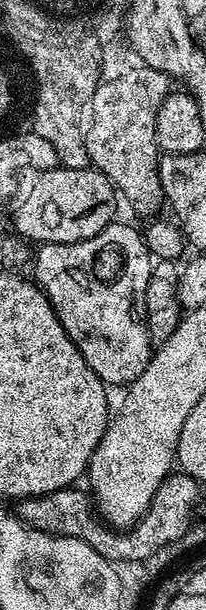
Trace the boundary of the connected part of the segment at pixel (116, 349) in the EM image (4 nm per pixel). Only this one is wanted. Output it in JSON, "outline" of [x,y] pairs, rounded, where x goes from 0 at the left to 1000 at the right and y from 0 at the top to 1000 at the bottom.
{"outline":[[[544,364],[466,387],[350,400],[214,400],[170,420],[160,457],[223,479],[316,548],[393,574],[413,593],[524,633],[626,633],[723,600],[743,566],[714,546],[704,469],[743,438],[743,418],[699,393],[699,382],[617,367]]]}

